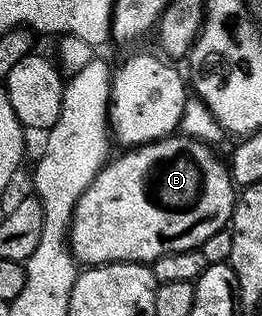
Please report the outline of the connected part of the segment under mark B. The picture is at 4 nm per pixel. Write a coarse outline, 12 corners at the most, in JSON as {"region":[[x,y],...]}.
{"region":[[125,149],[73,210],[72,257],[151,264],[231,223],[225,159]]}

